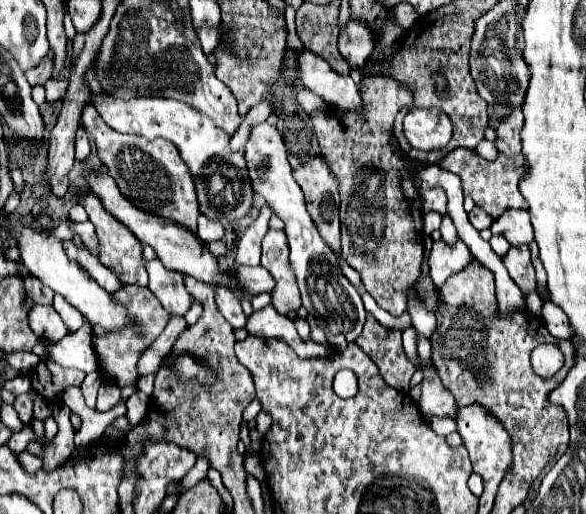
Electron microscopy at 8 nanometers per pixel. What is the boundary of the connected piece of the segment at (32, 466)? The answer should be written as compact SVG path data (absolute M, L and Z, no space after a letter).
M21 452L19 456L19 462L21 462L21 466L27 470L27 474L35 474L37 470L41 470L41 466L43 466L43 460L39 458L39 456L35 456L35 454L31 454L31 452Z

